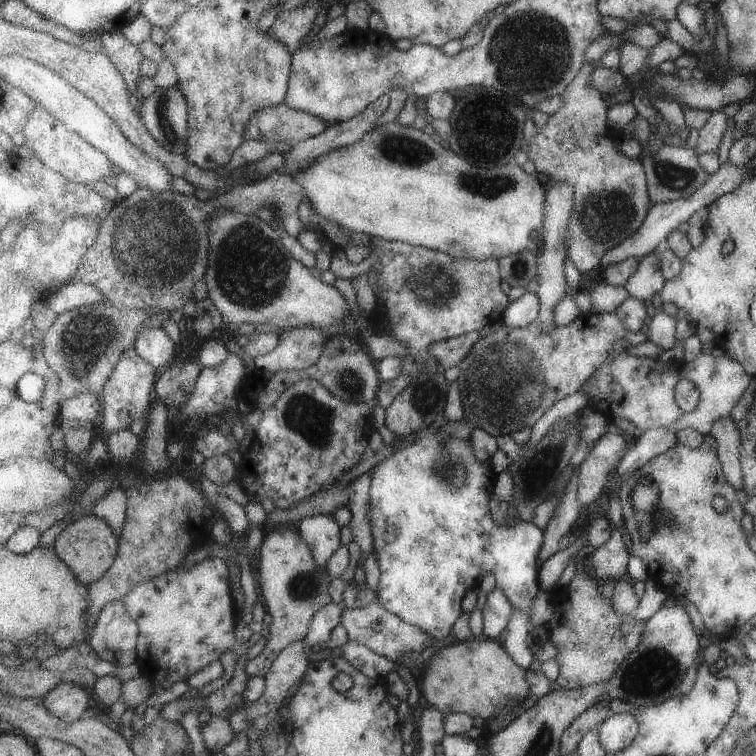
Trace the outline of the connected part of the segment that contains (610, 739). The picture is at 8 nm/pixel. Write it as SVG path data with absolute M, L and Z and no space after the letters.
M631 712L612 713L596 728L602 748L607 754L614 754L630 746L639 731L638 721Z

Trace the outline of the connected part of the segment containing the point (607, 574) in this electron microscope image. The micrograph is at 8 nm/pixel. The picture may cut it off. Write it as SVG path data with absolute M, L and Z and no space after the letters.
M614 527L610 540L595 548L586 564L586 570L592 570L596 580L600 582L615 582L628 578L628 552L622 533Z

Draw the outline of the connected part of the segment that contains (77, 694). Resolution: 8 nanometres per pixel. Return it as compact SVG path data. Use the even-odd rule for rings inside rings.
M62 683L45 696L46 706L62 720L74 721L87 716L92 707L92 696L86 687L74 683Z

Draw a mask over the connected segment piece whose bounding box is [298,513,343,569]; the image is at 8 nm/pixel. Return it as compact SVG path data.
M317 514L298 525L302 536L313 548L319 567L326 568L328 561L342 544L342 527L334 515Z

